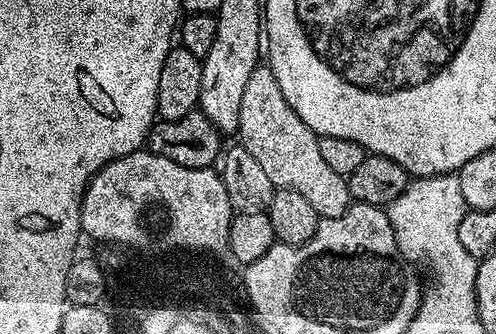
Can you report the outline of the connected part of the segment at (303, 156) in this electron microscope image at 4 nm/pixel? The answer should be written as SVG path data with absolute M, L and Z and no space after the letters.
M258 65L254 69L254 73L250 75L250 81L246 81L246 89L242 93L238 138L240 138L238 139L239 146L244 147L258 160L258 165L262 165L262 170L269 175L270 181L274 181L277 189L285 187L294 189L294 193L302 193L302 197L306 197L306 201L310 201L310 205L314 205L314 209L321 219L338 217L342 213L346 213L346 209L353 202L352 194L348 192L347 178L334 173L334 169L330 169L330 165L326 165L320 148L320 136L308 128L306 121L302 121L302 117L298 117L298 113L294 113L294 109L290 109L290 101L286 101L286 97L282 97L278 77L274 77L272 68L267 65Z

